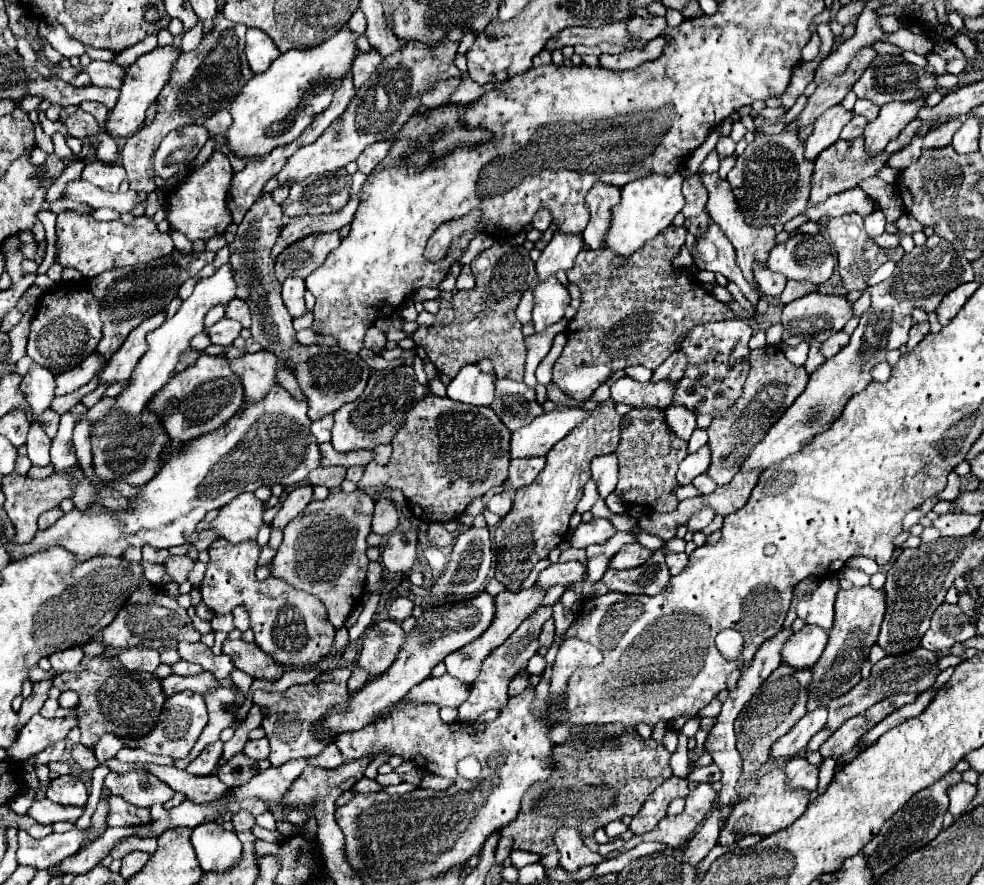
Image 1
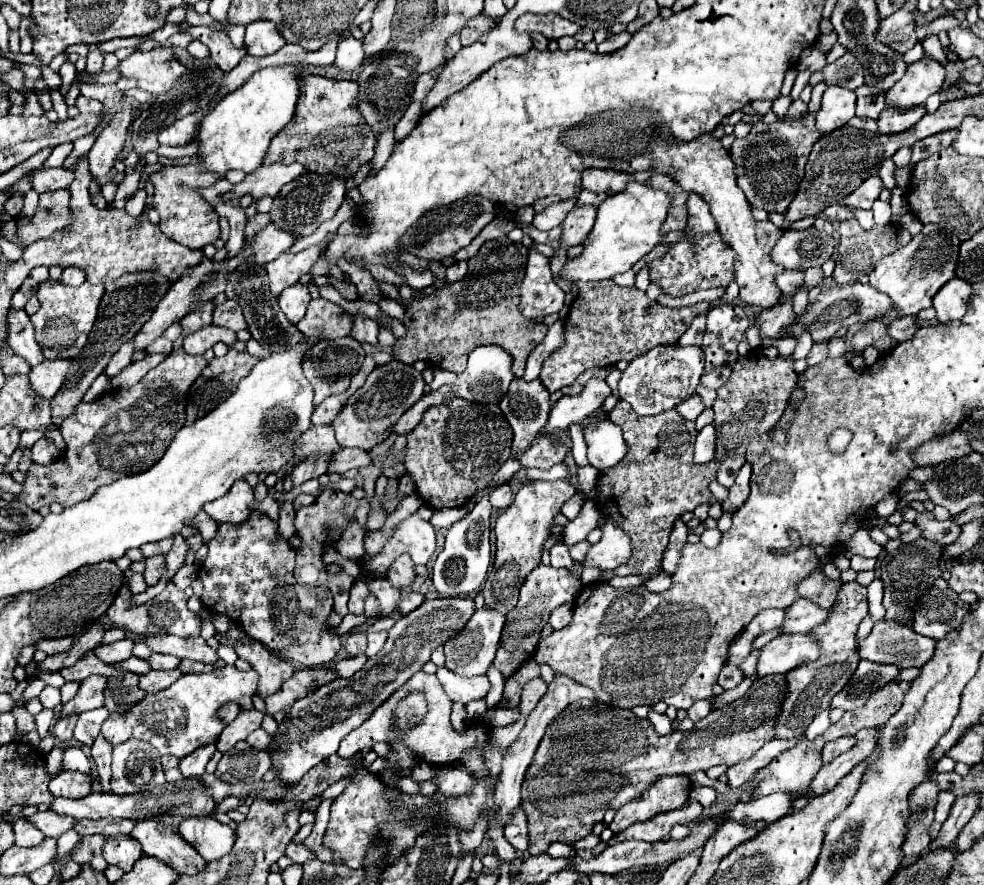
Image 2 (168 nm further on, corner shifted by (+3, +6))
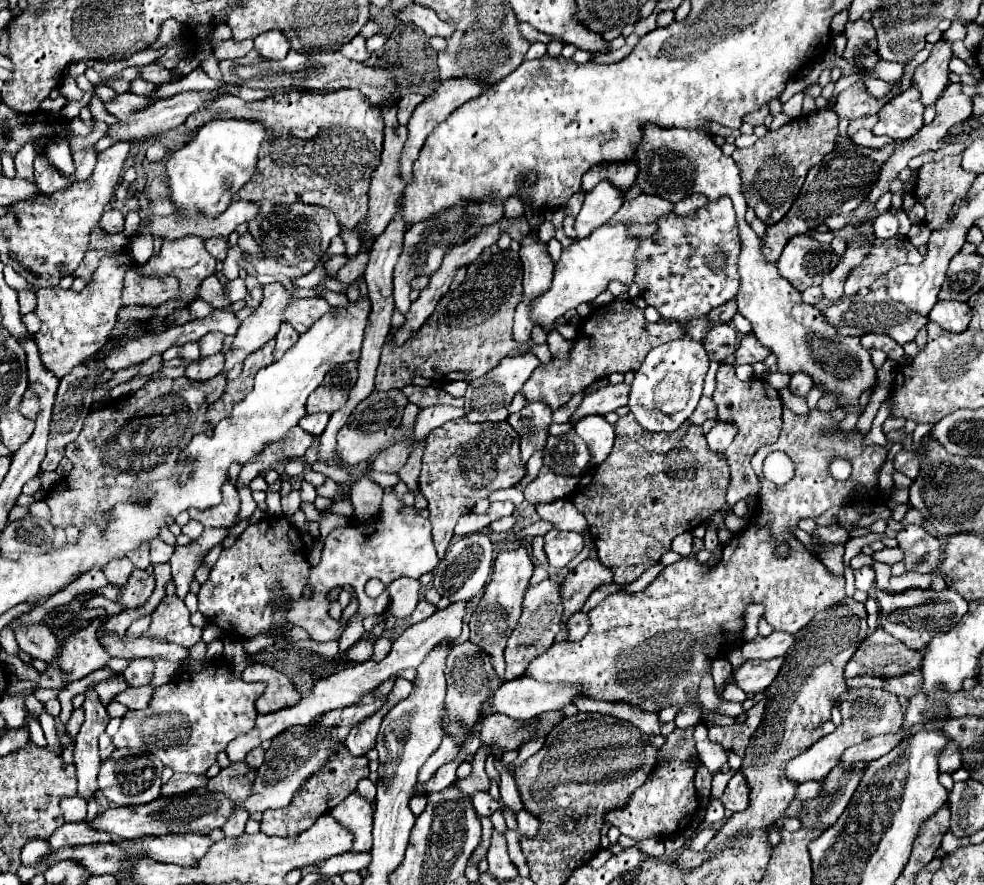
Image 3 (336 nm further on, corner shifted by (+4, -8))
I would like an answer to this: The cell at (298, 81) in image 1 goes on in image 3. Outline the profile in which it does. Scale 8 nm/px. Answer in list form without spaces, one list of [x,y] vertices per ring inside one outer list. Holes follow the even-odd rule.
[[[226,119],[226,121],[210,121],[198,129],[198,135],[186,143],[182,149],[174,151],[166,161],[166,181],[170,187],[170,203],[176,207],[176,217],[196,217],[204,215],[208,219],[216,219],[230,205],[230,191],[236,193],[242,185],[246,185],[256,169],[258,149],[266,131],[258,121],[244,119]]]

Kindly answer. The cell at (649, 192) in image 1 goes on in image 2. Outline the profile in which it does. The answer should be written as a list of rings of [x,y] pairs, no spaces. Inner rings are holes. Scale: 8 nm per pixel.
[[[631,179],[625,191],[607,197],[597,207],[597,219],[591,237],[587,237],[587,241],[583,243],[585,249],[579,257],[567,259],[561,271],[563,279],[567,279],[569,283],[599,281],[629,271],[645,253],[649,253],[659,243],[661,225],[665,223],[669,207],[671,207],[671,195],[667,191]]]

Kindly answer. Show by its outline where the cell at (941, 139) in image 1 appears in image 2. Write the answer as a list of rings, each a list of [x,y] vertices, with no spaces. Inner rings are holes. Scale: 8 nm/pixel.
[[[951,129],[951,131],[935,133],[935,135],[931,135],[931,137],[925,137],[925,139],[919,141],[919,143],[915,143],[915,145],[913,145],[911,165],[915,165],[917,161],[921,161],[923,157],[929,157],[931,153],[937,153],[937,151],[949,147],[955,137],[957,137],[957,129]]]

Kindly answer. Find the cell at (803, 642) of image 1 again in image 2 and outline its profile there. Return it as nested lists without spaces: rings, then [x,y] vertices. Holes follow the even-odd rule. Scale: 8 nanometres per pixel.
[[[785,633],[761,649],[757,675],[763,677],[771,673],[789,673],[807,661],[815,661],[819,655],[819,641],[813,633]]]

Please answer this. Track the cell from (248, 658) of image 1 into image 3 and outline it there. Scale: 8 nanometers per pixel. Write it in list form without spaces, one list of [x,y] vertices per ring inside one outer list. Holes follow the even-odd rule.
[[[252,665],[242,673],[242,679],[246,681],[266,681],[266,693],[264,699],[256,701],[256,711],[258,713],[274,713],[280,711],[284,707],[292,707],[300,701],[298,691],[294,691],[294,687],[290,687],[290,679],[268,667],[268,665]]]

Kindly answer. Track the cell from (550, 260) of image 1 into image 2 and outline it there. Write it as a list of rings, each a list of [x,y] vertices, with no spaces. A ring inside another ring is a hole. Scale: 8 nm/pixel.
[[[593,205],[571,209],[561,223],[561,229],[563,229],[561,239],[559,239],[561,247],[567,251],[573,245],[581,245],[589,237],[593,223],[595,223],[595,207]]]

